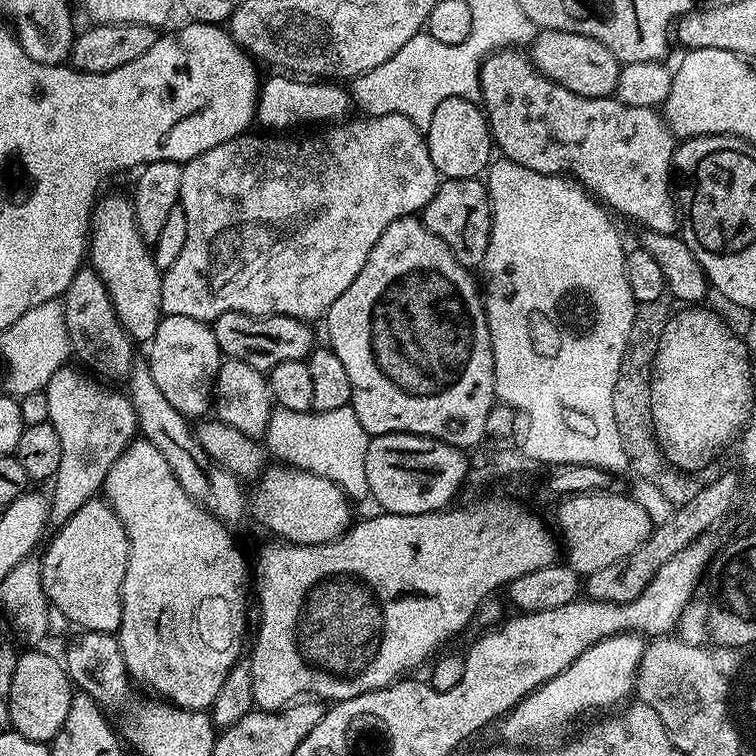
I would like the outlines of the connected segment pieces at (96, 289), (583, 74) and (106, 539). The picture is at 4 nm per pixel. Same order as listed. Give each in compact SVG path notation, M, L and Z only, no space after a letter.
M90 266L77 269L68 289L64 291L62 303L72 352L81 360L79 363L105 381L127 381L134 359L134 341L124 333L124 327L118 322L110 294L98 273Z
M540 30L530 44L532 67L558 86L586 98L612 96L619 82L620 61L606 50L602 42L586 34L570 34L566 30Z
M93 498L55 529L56 537L48 544L44 556L40 560L42 570L42 586L48 593L50 604L62 610L68 621L77 629L89 632L115 633L120 627L122 618L122 602L120 601L120 587L126 578L128 565L128 535L113 510L111 504L100 498Z

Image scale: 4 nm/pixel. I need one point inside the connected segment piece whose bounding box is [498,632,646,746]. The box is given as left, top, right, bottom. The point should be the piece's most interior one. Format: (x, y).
(604, 675)

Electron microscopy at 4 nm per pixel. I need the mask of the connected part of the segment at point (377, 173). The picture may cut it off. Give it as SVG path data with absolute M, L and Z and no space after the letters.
M386 114L385 116L368 116L364 120L352 120L333 123L323 130L316 130L313 136L304 136L301 140L291 140L288 134L264 134L268 136L252 136L245 134L233 140L222 142L182 167L182 190L179 207L186 214L186 246L182 246L182 254L174 258L174 266L164 273L162 282L162 310L164 316L185 316L195 320L214 322L227 312L245 312L251 316L293 316L296 320L316 322L334 306L342 294L358 278L358 270L366 266L366 258L370 258L370 250L374 250L374 242L394 222L403 216L423 213L424 207L434 198L441 182L441 175L436 171L434 162L430 162L430 150L425 133L410 122L402 114Z

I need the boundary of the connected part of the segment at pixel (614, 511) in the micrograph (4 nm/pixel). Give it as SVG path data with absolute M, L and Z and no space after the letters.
M602 491L602 492L590 492L590 493L578 493L576 495L565 495L560 505L556 508L556 524L555 527L558 529L559 539L562 541L562 552L564 552L568 557L566 557L566 563L568 567L573 568L575 572L581 574L587 574L593 572L594 570L602 570L602 566L610 566L610 562L618 562L618 558L626 558L630 555L633 550L635 550L648 535L652 533L654 527L654 521L646 514L646 510L642 506L638 506L638 502L632 499L631 495L624 494L624 496L618 496L615 491Z

